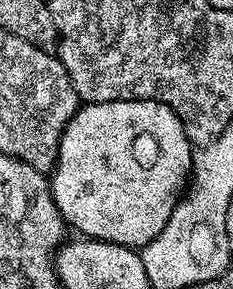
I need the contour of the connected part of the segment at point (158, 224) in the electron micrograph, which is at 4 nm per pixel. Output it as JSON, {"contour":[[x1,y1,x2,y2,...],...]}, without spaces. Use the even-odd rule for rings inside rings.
{"contour":[[157,100,85,103,77,108,60,139,56,166,50,173,52,197,65,225,77,228,81,237,140,250,172,221,175,206,189,185,193,159,194,145,170,106]]}

